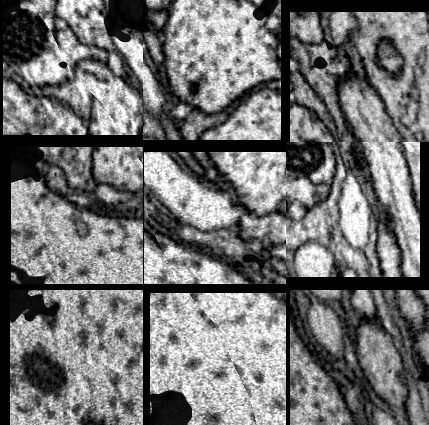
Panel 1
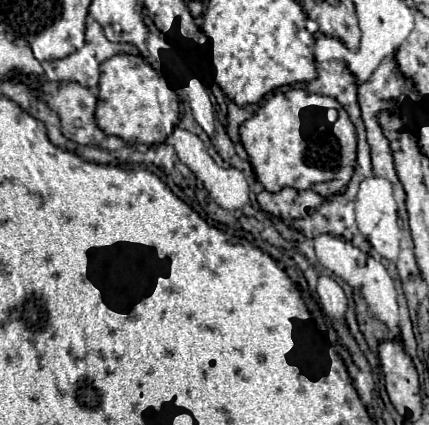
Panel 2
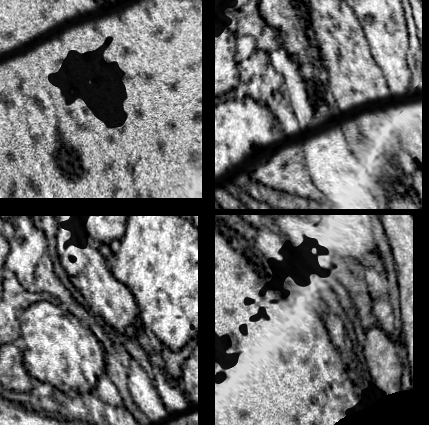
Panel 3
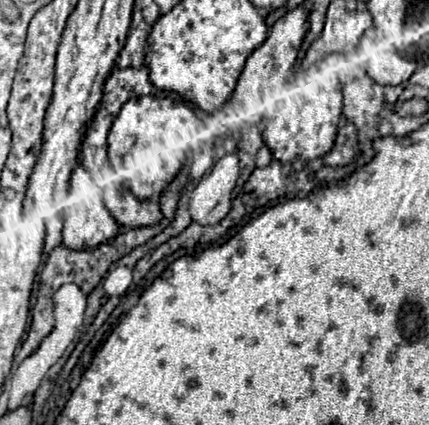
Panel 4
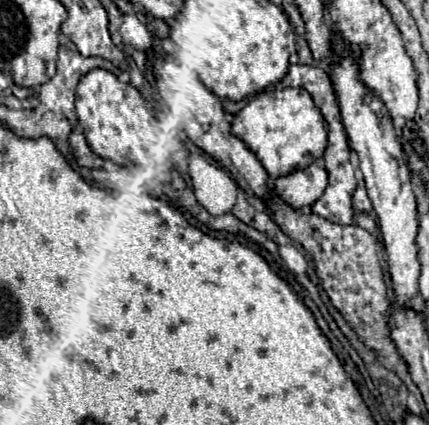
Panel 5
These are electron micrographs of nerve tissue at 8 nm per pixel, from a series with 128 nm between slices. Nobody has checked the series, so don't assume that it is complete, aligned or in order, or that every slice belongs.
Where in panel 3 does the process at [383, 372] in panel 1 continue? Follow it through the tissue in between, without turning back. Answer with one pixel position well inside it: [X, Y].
[385, 368]

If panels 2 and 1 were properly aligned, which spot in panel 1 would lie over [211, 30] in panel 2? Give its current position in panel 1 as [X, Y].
[172, 37]

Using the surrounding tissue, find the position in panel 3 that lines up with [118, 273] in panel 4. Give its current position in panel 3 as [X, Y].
[257, 220]

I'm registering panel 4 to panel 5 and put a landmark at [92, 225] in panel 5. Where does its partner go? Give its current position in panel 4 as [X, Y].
[326, 220]

